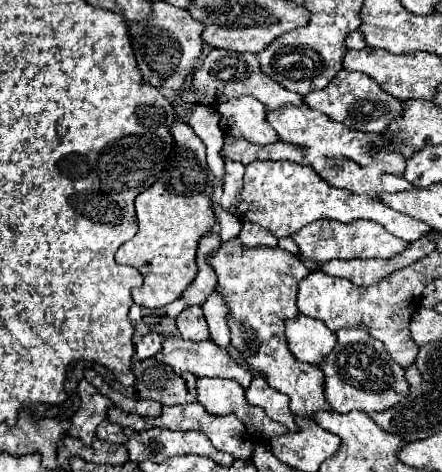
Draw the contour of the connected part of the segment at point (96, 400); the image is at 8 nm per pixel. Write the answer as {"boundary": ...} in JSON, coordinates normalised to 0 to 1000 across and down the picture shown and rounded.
{"boundary":[[[181,807],[176,837],[181,837],[181,862],[158,883],[154,922],[176,926],[181,934],[190,934],[190,943],[204,943],[213,934],[217,905],[240,888],[240,875],[253,862],[253,850],[226,837],[199,807]]]}

